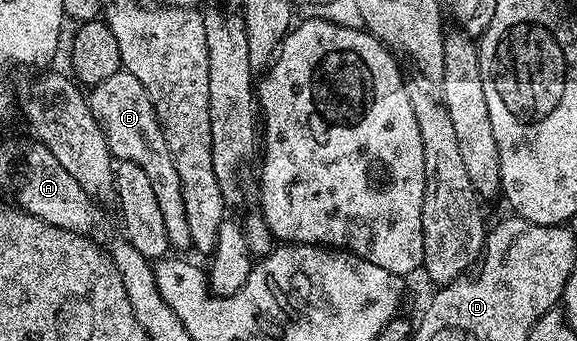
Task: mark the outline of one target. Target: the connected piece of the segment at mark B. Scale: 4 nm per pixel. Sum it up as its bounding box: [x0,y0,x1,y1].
[88,68,190,252]

